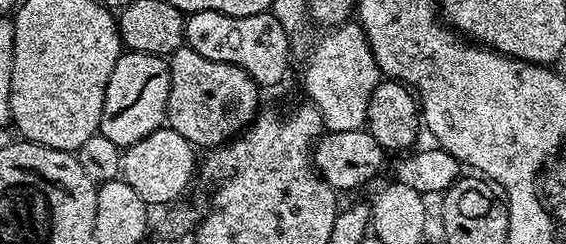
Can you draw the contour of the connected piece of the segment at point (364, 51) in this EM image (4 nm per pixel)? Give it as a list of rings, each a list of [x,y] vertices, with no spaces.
[[[347,22],[331,27],[327,32],[330,33],[307,58],[302,82],[310,95],[307,96],[309,103],[322,116],[322,126],[326,132],[359,130],[366,123],[368,98],[380,79],[378,63],[361,24]]]

